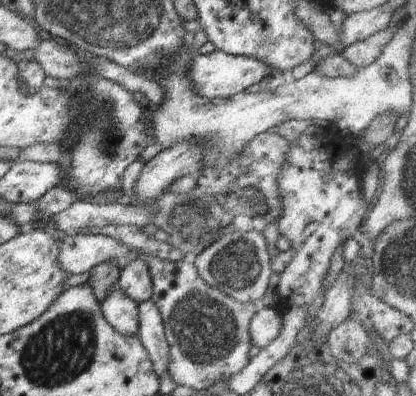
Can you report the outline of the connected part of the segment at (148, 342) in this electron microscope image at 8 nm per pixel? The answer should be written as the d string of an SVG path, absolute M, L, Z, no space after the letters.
M149 299L138 305L139 341L147 350L156 376L161 379L168 373L170 349L165 337L164 325L157 306Z

